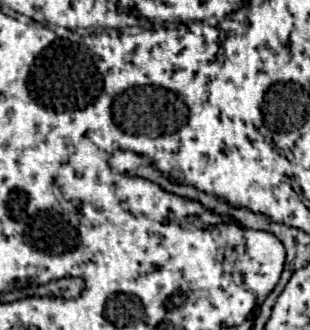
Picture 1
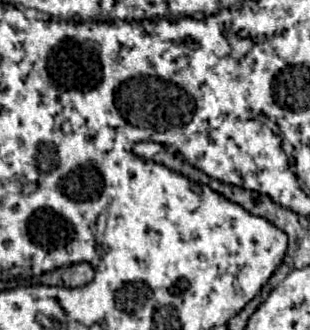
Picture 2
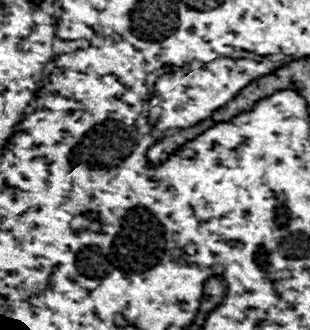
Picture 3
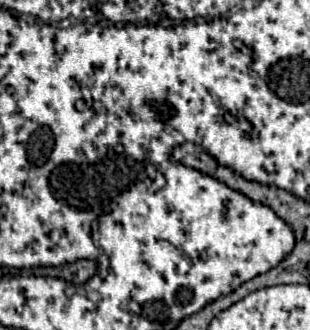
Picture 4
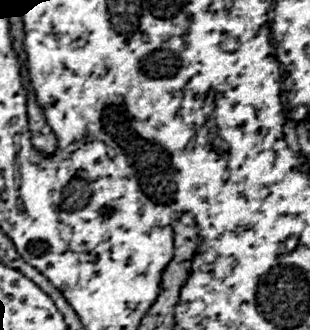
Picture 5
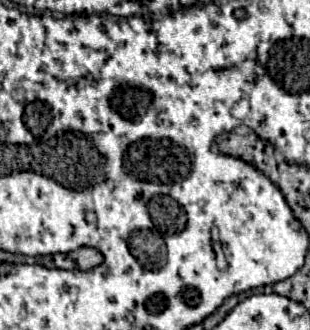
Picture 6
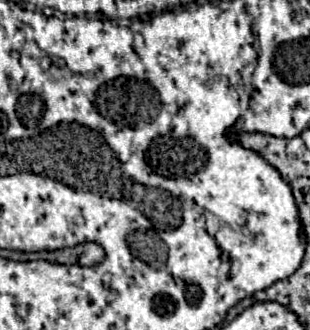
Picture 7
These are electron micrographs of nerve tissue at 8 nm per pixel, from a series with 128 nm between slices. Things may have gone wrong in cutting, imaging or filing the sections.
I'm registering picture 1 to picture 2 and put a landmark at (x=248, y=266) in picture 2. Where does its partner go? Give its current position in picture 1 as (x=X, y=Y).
(x=247, y=271)

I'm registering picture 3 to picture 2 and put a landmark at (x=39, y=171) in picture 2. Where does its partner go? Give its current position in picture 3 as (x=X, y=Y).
(x=108, y=276)

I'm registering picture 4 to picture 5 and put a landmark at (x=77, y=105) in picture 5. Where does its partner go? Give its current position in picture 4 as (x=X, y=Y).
(x=59, y=223)

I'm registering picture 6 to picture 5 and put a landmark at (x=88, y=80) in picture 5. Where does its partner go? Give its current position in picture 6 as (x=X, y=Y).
(x=38, y=205)

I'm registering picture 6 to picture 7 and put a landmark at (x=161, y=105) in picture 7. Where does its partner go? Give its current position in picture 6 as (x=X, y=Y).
(x=161, y=101)

